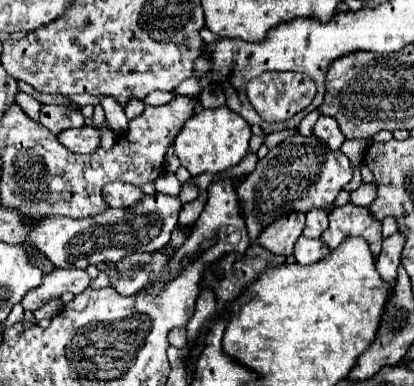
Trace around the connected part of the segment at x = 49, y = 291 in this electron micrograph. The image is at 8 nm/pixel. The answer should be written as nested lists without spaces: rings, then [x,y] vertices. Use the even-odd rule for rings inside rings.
[[[54,269],[54,273],[44,275],[42,285],[38,289],[30,289],[26,297],[20,301],[20,305],[28,311],[36,311],[42,305],[46,305],[50,299],[58,299],[62,293],[70,291],[74,295],[88,289],[92,283],[92,277],[86,269]]]

